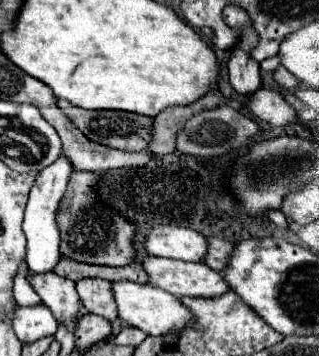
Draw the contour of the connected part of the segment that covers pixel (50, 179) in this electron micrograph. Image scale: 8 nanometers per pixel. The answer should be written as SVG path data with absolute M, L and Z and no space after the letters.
M61 156L55 164L47 166L43 172L39 172L39 178L37 178L35 186L31 188L27 210L25 210L23 230L25 230L25 236L27 236L27 256L25 256L25 260L27 260L29 270L33 274L53 272L53 268L61 260L61 254L59 254L59 230L57 230L57 224L55 224L55 212L57 212L59 200L63 196L63 190L67 188L71 172L73 172L71 164L67 162L67 158Z

